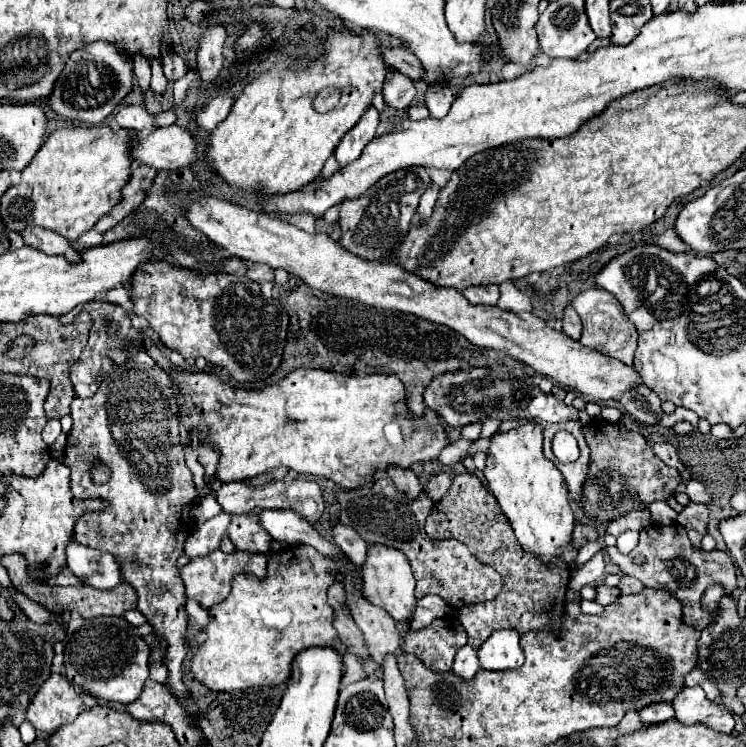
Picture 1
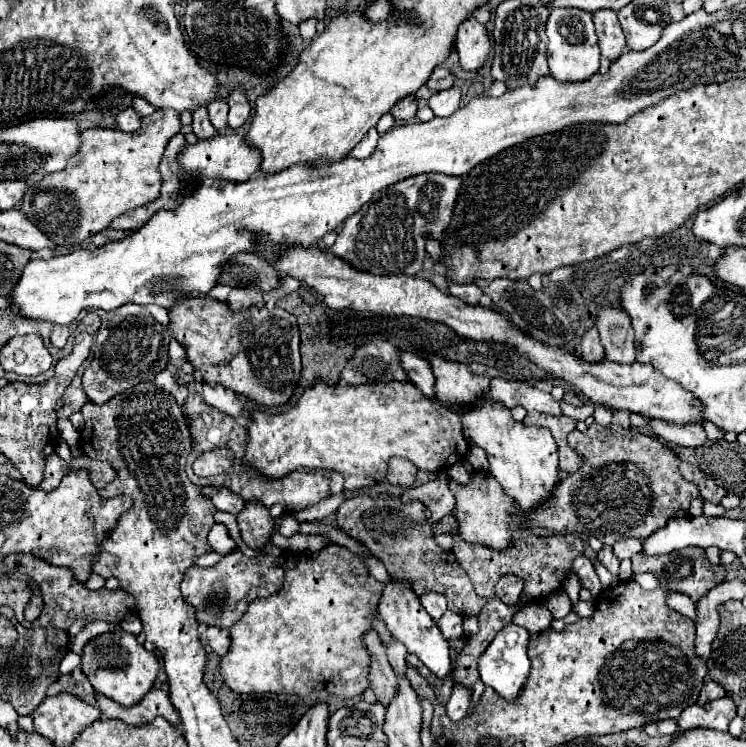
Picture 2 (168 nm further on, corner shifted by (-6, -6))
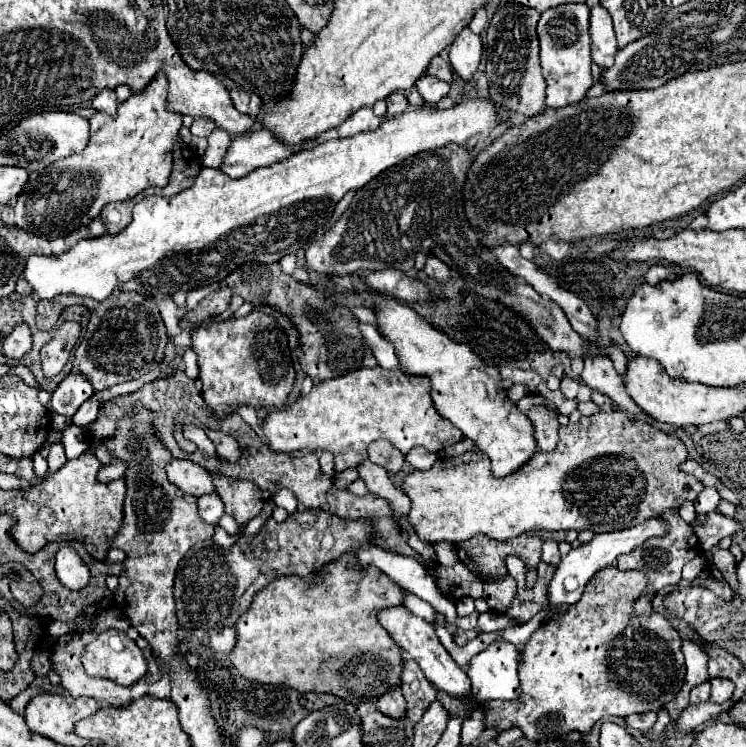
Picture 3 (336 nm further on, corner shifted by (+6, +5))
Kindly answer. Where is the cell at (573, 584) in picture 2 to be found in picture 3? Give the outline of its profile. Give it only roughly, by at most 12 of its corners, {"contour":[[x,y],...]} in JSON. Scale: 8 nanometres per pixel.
{"contour":[[544,542],[542,560],[560,562],[558,542]]}

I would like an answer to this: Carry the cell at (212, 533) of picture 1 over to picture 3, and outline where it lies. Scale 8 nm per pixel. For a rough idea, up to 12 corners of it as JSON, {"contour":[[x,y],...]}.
{"contour":[[218,494],[198,498],[204,522],[216,524],[224,514]]}

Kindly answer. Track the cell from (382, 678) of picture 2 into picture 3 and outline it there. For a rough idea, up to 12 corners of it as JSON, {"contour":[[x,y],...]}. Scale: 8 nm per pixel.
{"contour":[[400,688],[376,702],[388,718],[406,718],[406,700]]}

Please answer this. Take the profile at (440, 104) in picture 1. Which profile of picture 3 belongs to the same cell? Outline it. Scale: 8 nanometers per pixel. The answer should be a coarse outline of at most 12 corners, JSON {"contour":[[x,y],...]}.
{"contour":[[424,74],[416,88],[428,104],[440,102],[450,84]]}

